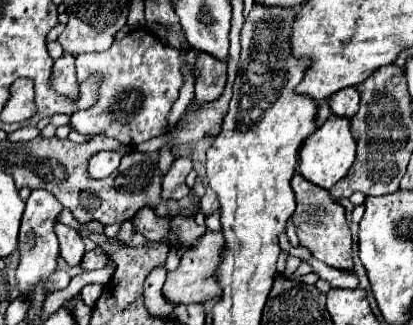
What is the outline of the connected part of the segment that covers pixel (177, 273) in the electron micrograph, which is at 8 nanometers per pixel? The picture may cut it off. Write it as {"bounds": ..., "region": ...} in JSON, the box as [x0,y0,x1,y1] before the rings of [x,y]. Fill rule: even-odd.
{"bounds":[162,230,224,304],"region":[[[206,230],[206,234],[200,236],[194,246],[184,250],[178,268],[174,272],[168,272],[166,284],[162,288],[164,298],[170,304],[194,304],[194,302],[206,302],[210,298],[218,298],[222,294],[222,288],[218,286],[218,282],[214,278],[214,270],[216,270],[222,246],[224,246],[222,232]]]}

